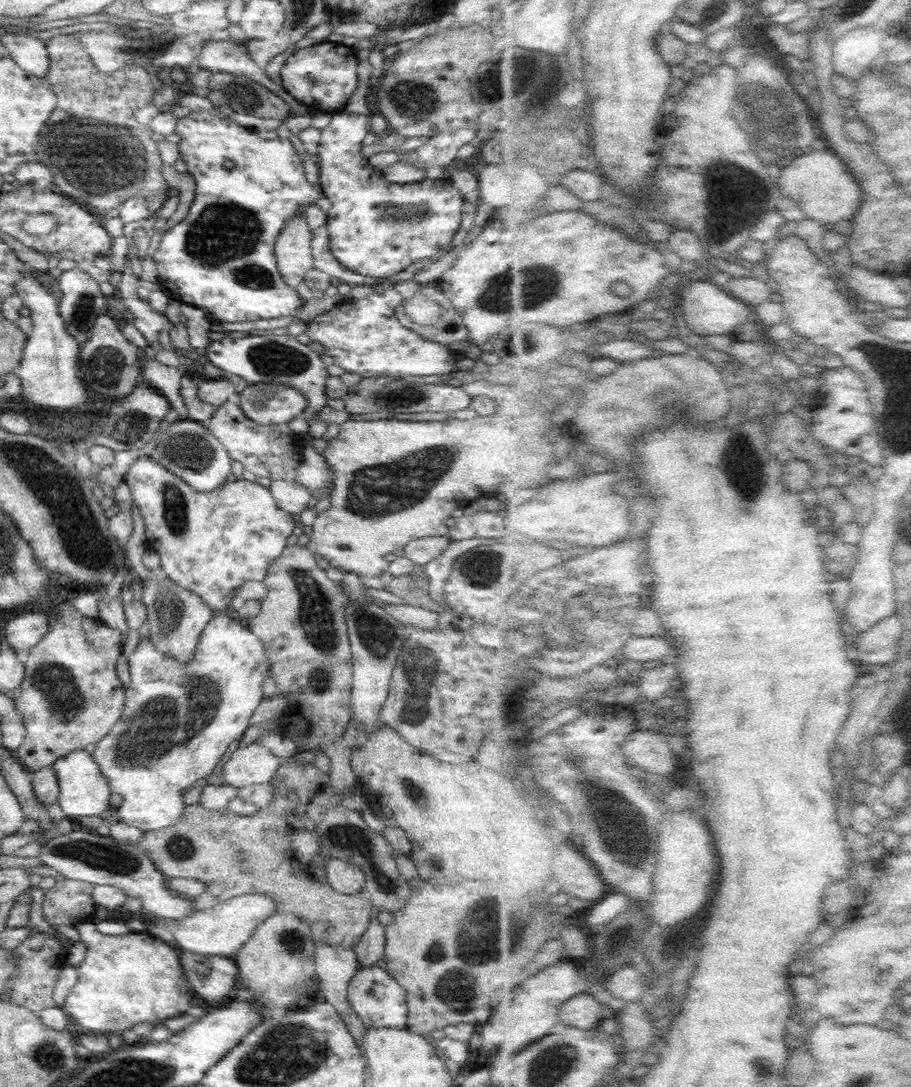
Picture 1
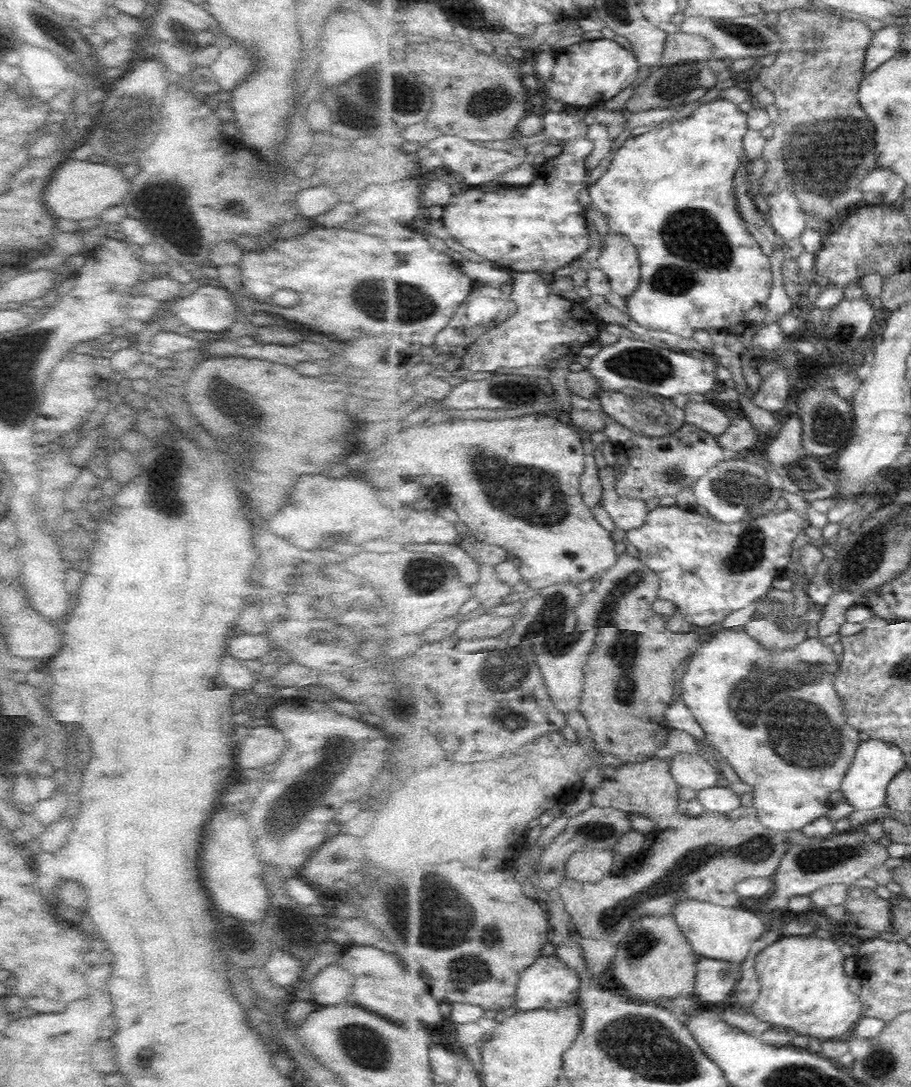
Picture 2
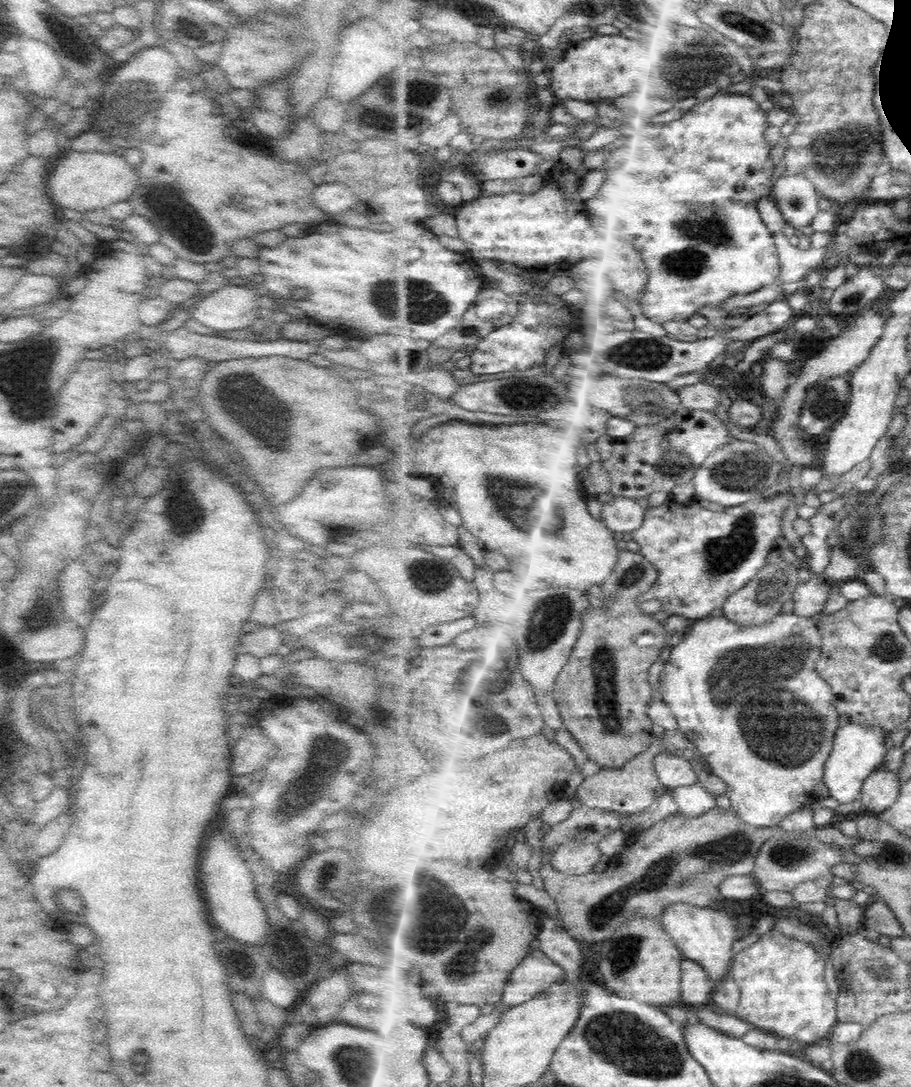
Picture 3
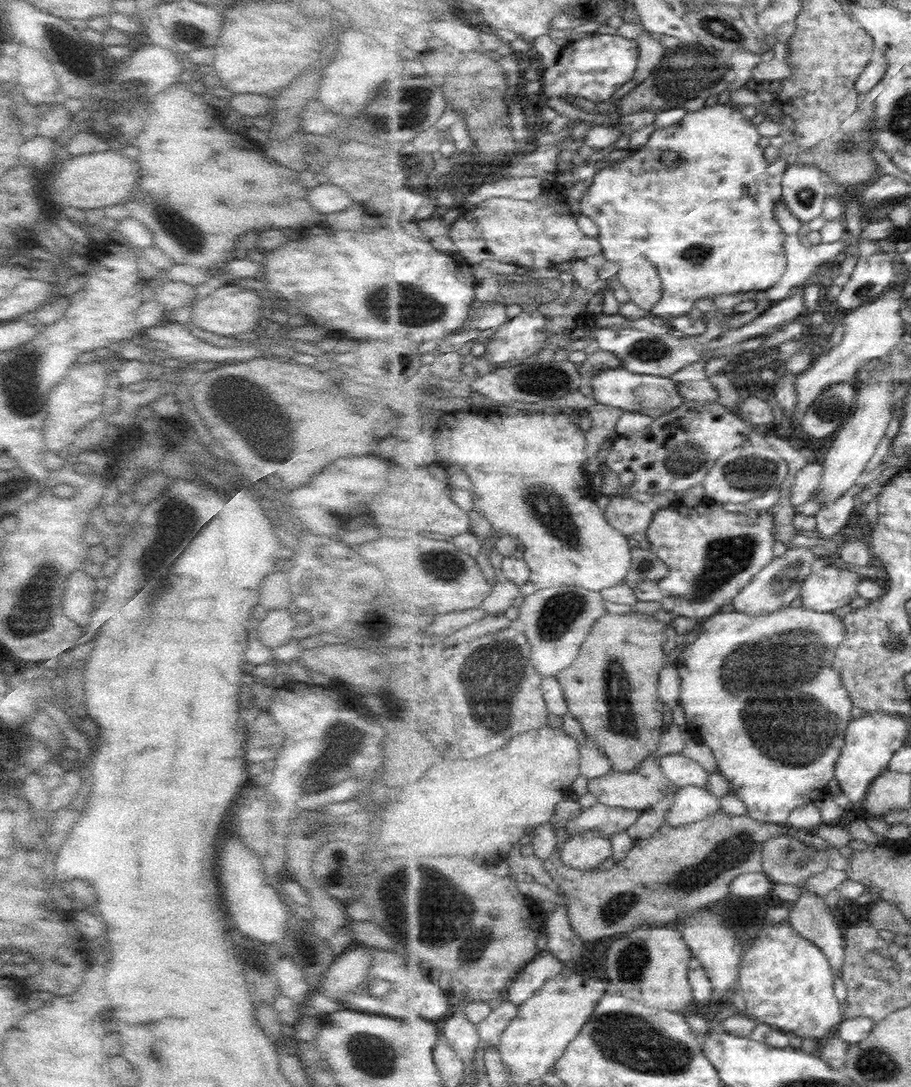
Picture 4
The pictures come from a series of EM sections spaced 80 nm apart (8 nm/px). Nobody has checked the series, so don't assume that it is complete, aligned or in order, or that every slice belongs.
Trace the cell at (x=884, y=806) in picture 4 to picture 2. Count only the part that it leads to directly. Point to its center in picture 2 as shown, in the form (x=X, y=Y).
(x=902, y=796)

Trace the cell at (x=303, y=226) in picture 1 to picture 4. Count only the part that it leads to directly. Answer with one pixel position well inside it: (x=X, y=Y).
(x=636, y=274)

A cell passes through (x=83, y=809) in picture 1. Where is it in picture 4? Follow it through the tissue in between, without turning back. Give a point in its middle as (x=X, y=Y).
(x=872, y=741)

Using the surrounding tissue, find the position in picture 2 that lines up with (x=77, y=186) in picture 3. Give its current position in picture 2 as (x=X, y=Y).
(x=77, y=192)

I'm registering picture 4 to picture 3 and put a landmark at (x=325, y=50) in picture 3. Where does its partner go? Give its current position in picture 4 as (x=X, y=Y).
(x=317, y=52)

